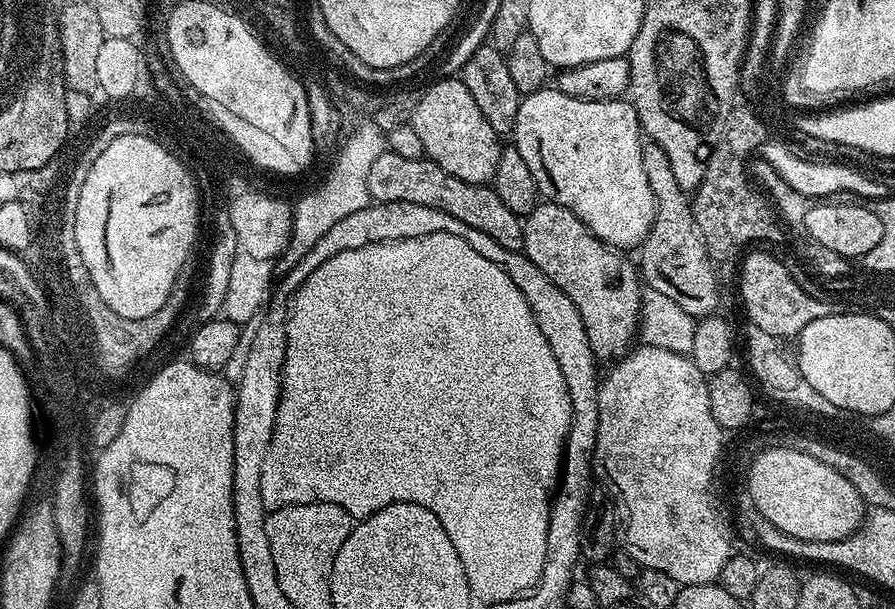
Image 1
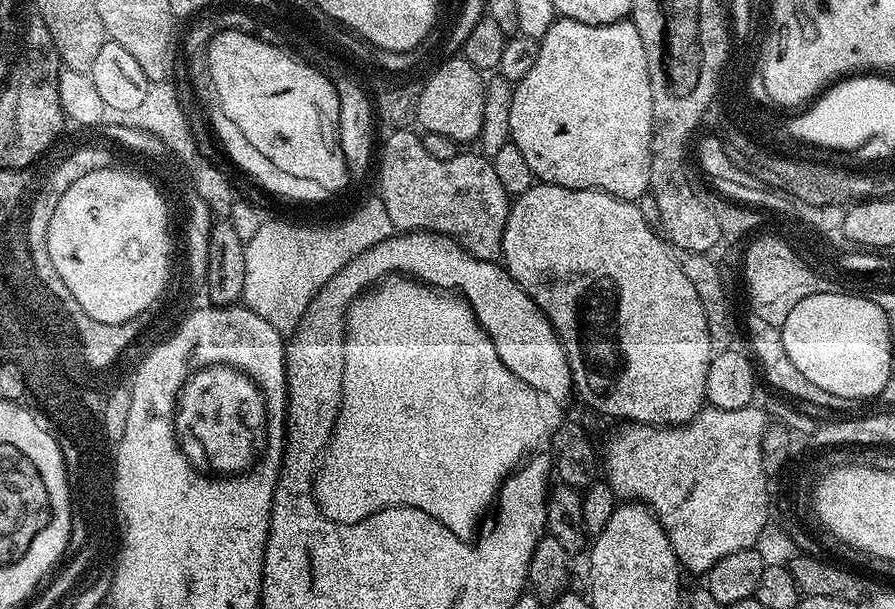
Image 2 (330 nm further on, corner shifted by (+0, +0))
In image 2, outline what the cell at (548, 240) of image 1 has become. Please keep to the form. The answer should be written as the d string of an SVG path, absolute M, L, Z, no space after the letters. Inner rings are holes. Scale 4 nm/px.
M533 183L526 194L515 197L508 210L508 221L502 238L500 256L502 266L526 290L529 298L544 312L544 317L552 324L556 337L562 342L568 365L572 371L575 391L592 408L605 412L608 416L617 416L620 422L650 424L653 426L679 426L689 424L705 407L708 394L708 367L714 351L710 330L706 322L706 310L698 290L694 290L690 278L682 274L682 266L676 261L676 252L661 237L656 237L657 229L642 218L639 203L611 196L609 192L599 192L597 188L567 188L557 184Z

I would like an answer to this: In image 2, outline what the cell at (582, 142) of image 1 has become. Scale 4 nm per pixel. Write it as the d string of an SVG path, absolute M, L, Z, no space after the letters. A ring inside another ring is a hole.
M558 18L546 30L546 34L538 41L534 66L530 66L530 74L526 78L515 81L510 102L510 130L508 135L511 143L522 150L529 164L533 177L545 184L557 184L567 188L597 188L599 192L609 192L623 200L639 201L649 191L650 162L652 161L652 119L654 118L654 102L650 86L650 70L646 62L646 50L642 42L642 34L638 34L631 19L615 20L612 24L587 24L577 20Z

